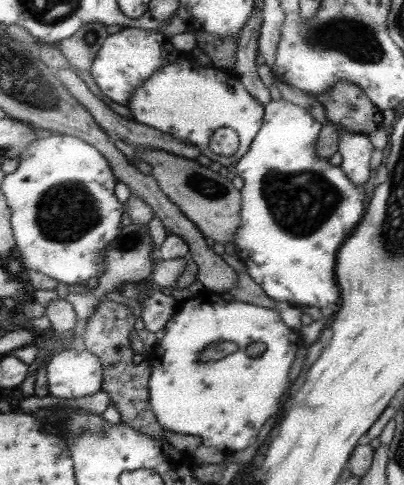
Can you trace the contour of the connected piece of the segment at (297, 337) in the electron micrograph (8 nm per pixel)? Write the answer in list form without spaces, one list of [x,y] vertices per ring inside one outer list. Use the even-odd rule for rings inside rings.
[[[206,292],[179,303],[177,312],[163,330],[166,334],[162,340],[155,342],[148,356],[152,368],[148,383],[150,408],[155,412],[161,427],[180,434],[198,436],[202,438],[203,446],[236,456],[238,452],[242,454],[242,450],[250,450],[252,444],[260,438],[260,432],[264,432],[268,418],[278,412],[280,396],[289,386],[290,369],[296,352],[305,346],[301,332],[288,328],[274,309],[235,300],[227,303]],[[216,340],[236,342],[238,350],[218,362],[200,362],[200,352]],[[252,342],[266,344],[262,356],[250,358],[246,354],[246,346]]]

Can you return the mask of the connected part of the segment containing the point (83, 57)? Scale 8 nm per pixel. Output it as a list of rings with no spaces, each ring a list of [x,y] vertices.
[[[101,22],[84,24],[76,31],[76,34],[57,44],[61,54],[64,54],[68,62],[76,66],[78,70],[91,72],[93,60],[109,35],[106,27],[107,25]]]

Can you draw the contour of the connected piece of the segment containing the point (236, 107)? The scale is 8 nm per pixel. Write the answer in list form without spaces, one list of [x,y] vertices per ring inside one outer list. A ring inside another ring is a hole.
[[[182,54],[176,62],[168,62],[156,70],[134,92],[136,94],[132,94],[128,102],[133,120],[197,145],[201,154],[210,158],[215,167],[236,164],[250,150],[265,114],[260,102],[239,85],[236,75],[215,66],[203,67],[190,54]],[[222,127],[232,128],[239,138],[239,149],[232,156],[214,154],[209,147],[210,136]]]

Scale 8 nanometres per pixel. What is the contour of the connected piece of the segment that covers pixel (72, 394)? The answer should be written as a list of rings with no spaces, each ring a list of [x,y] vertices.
[[[78,345],[56,351],[45,368],[48,394],[54,398],[82,398],[101,390],[103,372],[99,358]]]

